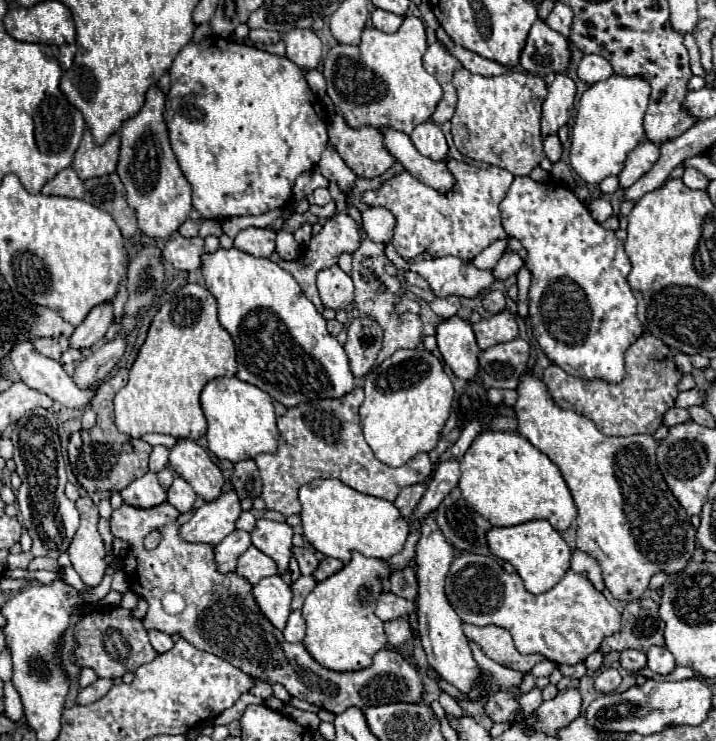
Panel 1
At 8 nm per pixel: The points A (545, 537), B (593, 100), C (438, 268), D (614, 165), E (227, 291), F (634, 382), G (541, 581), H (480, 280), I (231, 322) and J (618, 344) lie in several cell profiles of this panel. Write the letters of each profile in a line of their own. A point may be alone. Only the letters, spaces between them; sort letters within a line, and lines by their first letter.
A G
B D
C H
E I
F
J

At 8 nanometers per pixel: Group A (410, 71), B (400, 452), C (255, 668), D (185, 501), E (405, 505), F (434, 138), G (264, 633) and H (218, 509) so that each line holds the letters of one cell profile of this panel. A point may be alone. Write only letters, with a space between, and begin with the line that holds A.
A
B
C G
D
E
F
H

